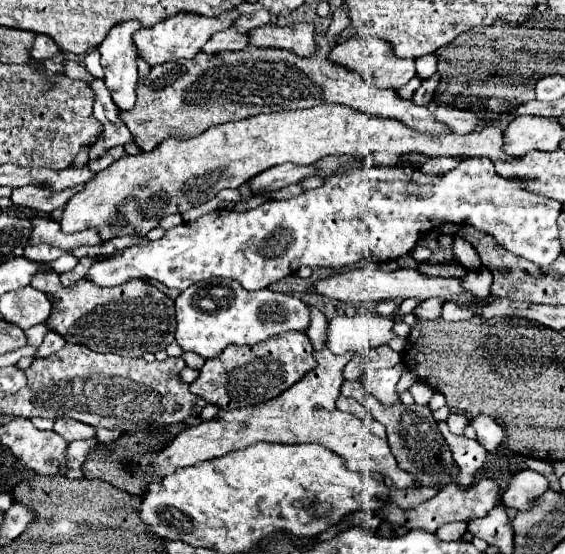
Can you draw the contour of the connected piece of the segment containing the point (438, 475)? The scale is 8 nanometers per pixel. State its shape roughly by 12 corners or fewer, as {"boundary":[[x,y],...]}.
{"boundary":[[359,382],[341,392],[385,424],[393,456],[421,486],[445,486],[451,450],[433,414],[399,414]]}

